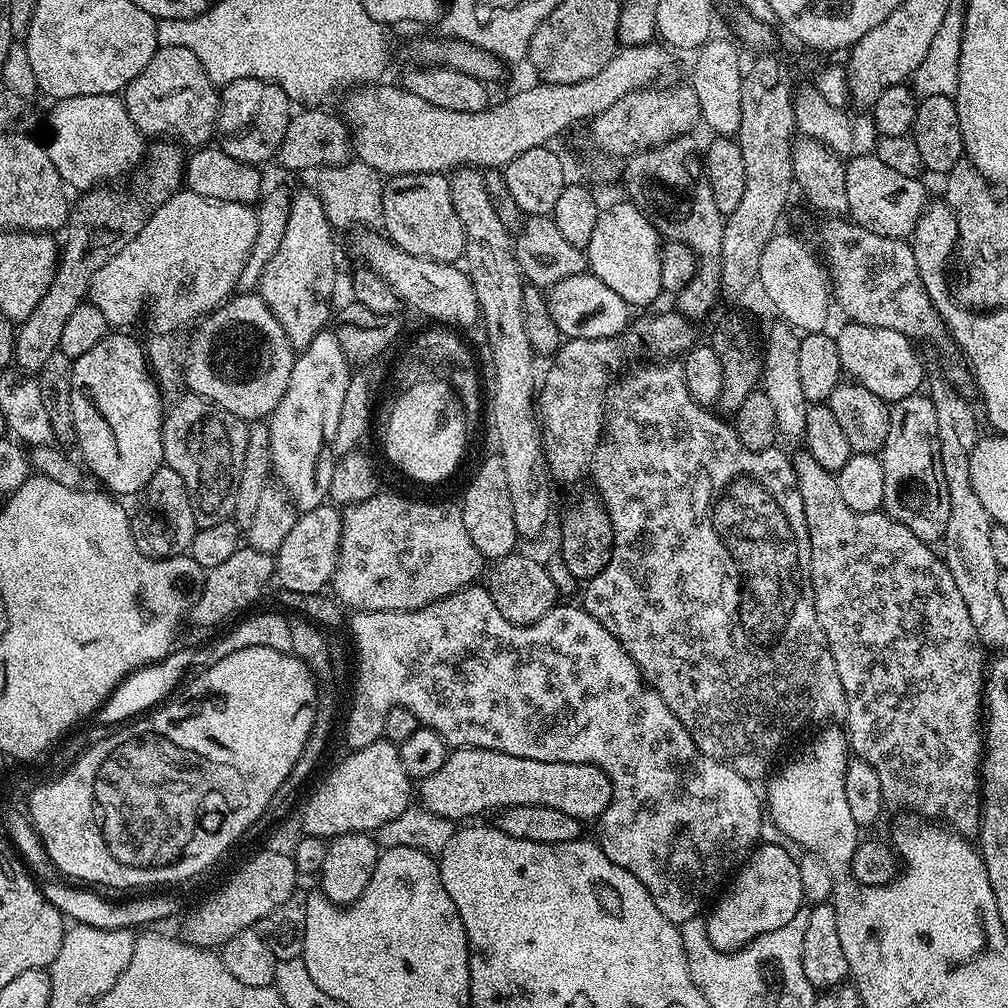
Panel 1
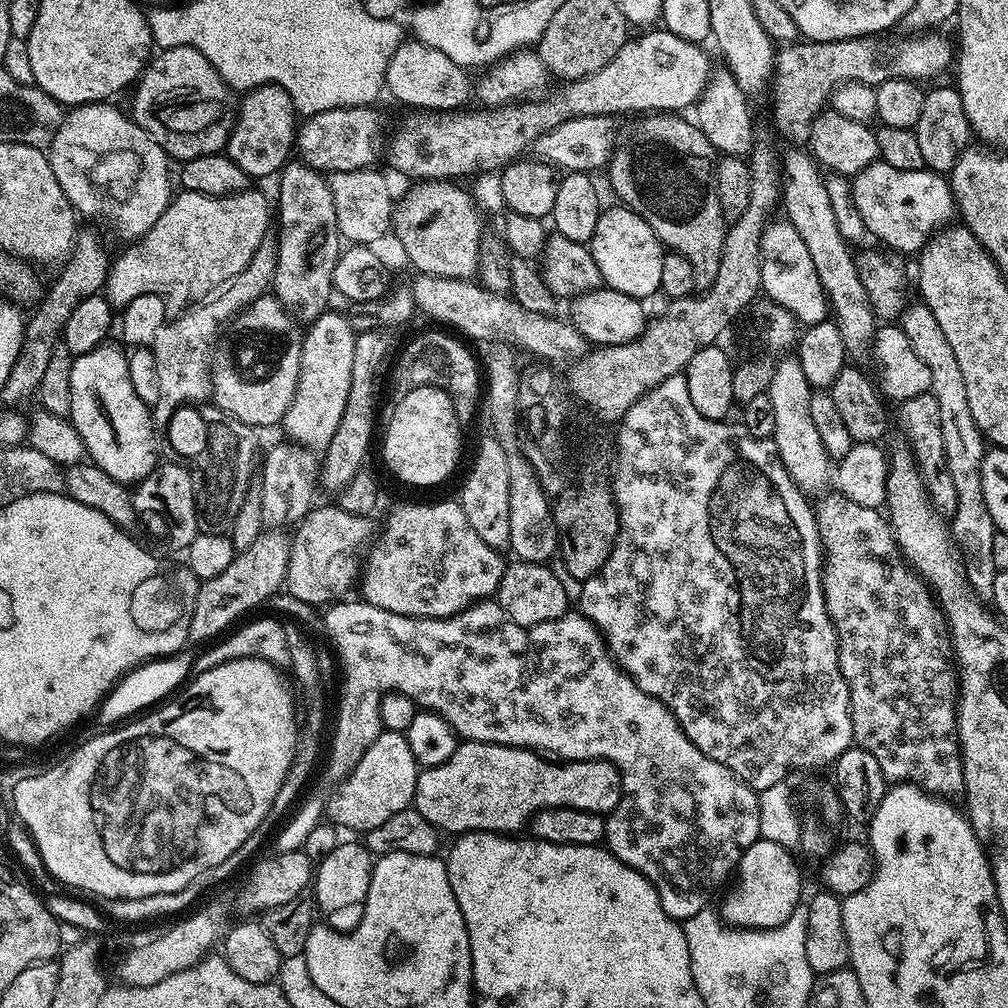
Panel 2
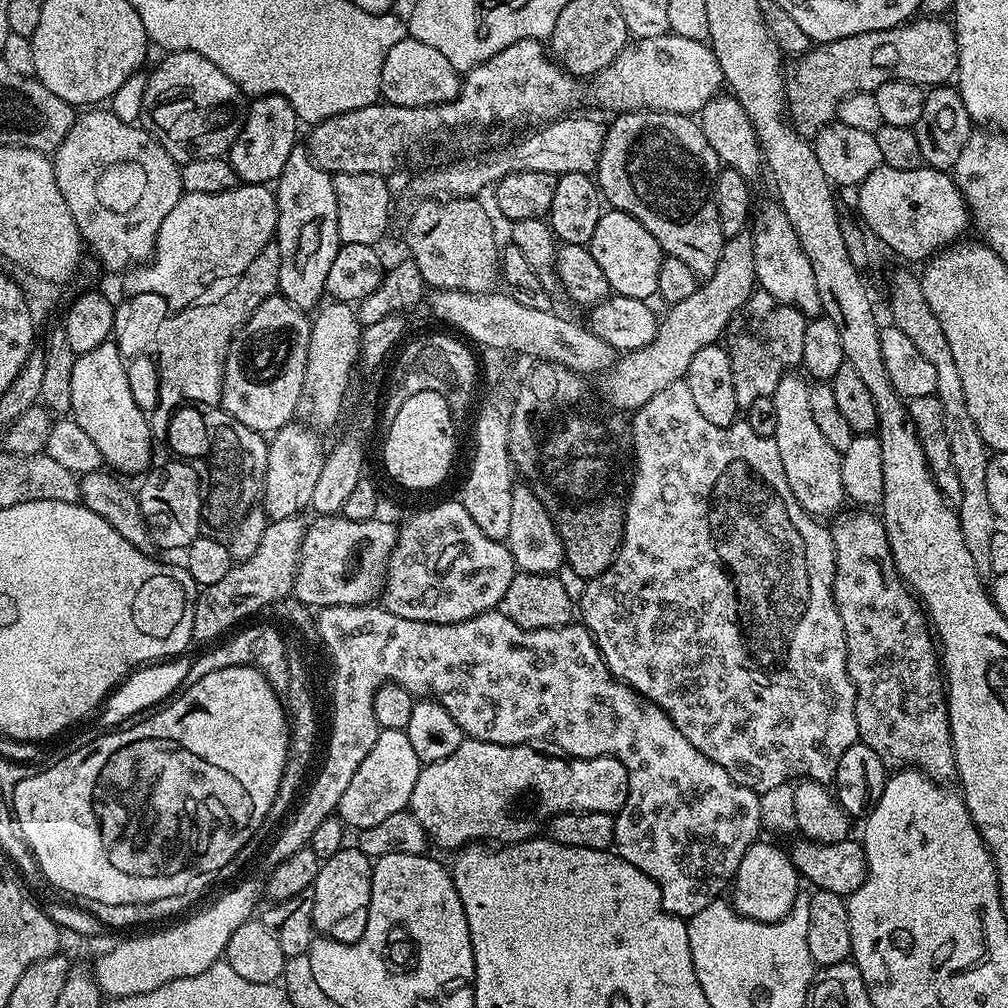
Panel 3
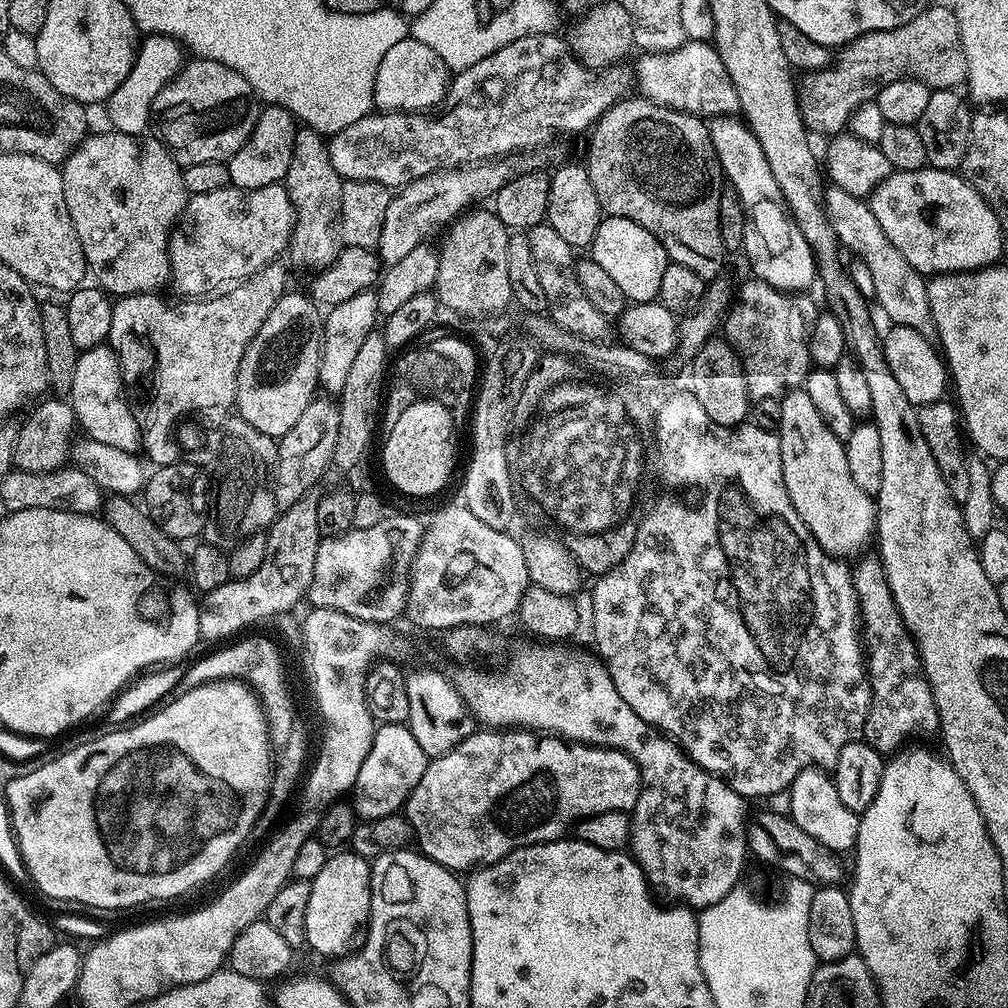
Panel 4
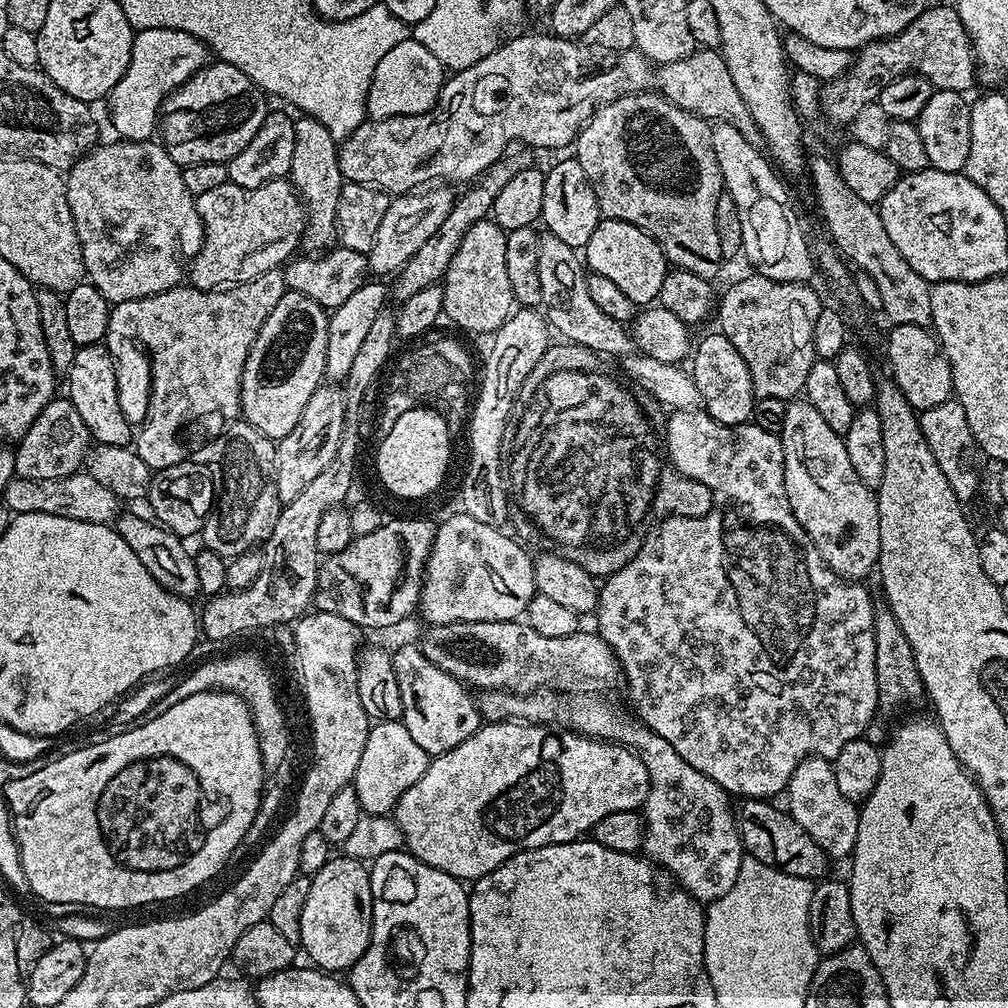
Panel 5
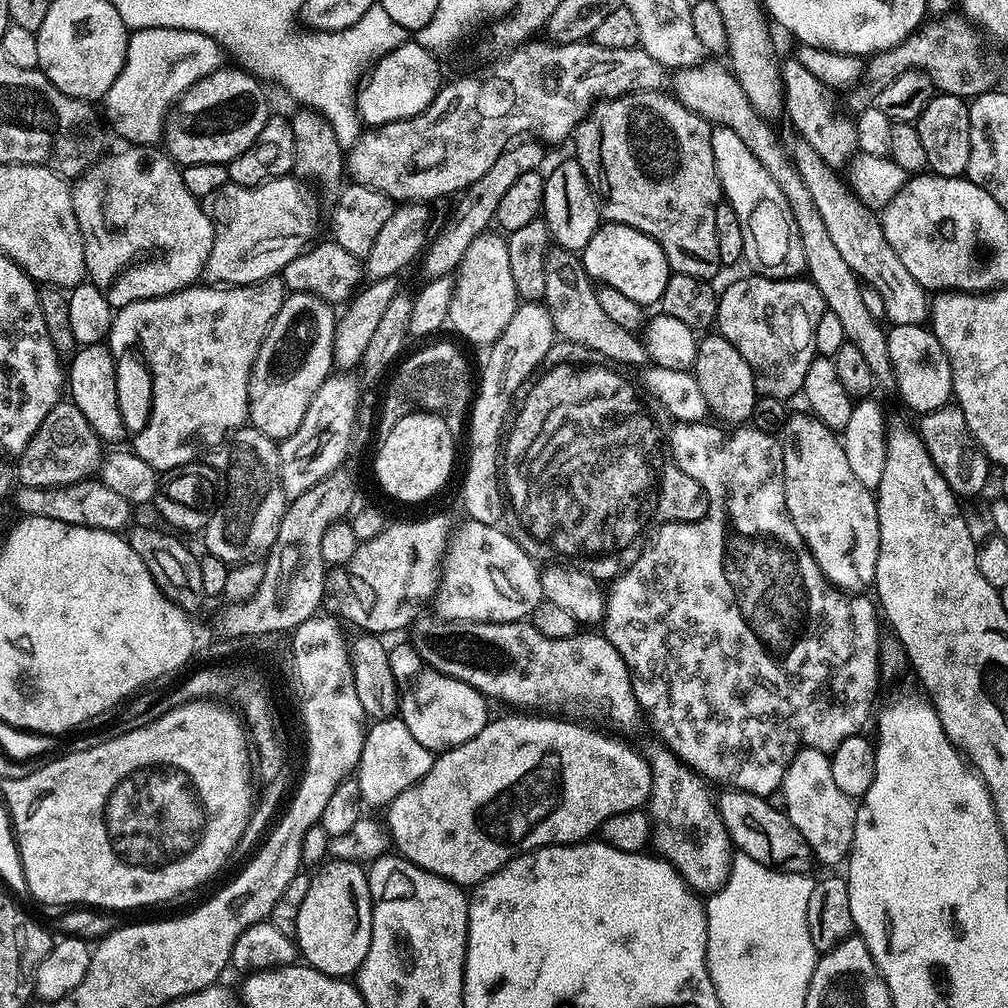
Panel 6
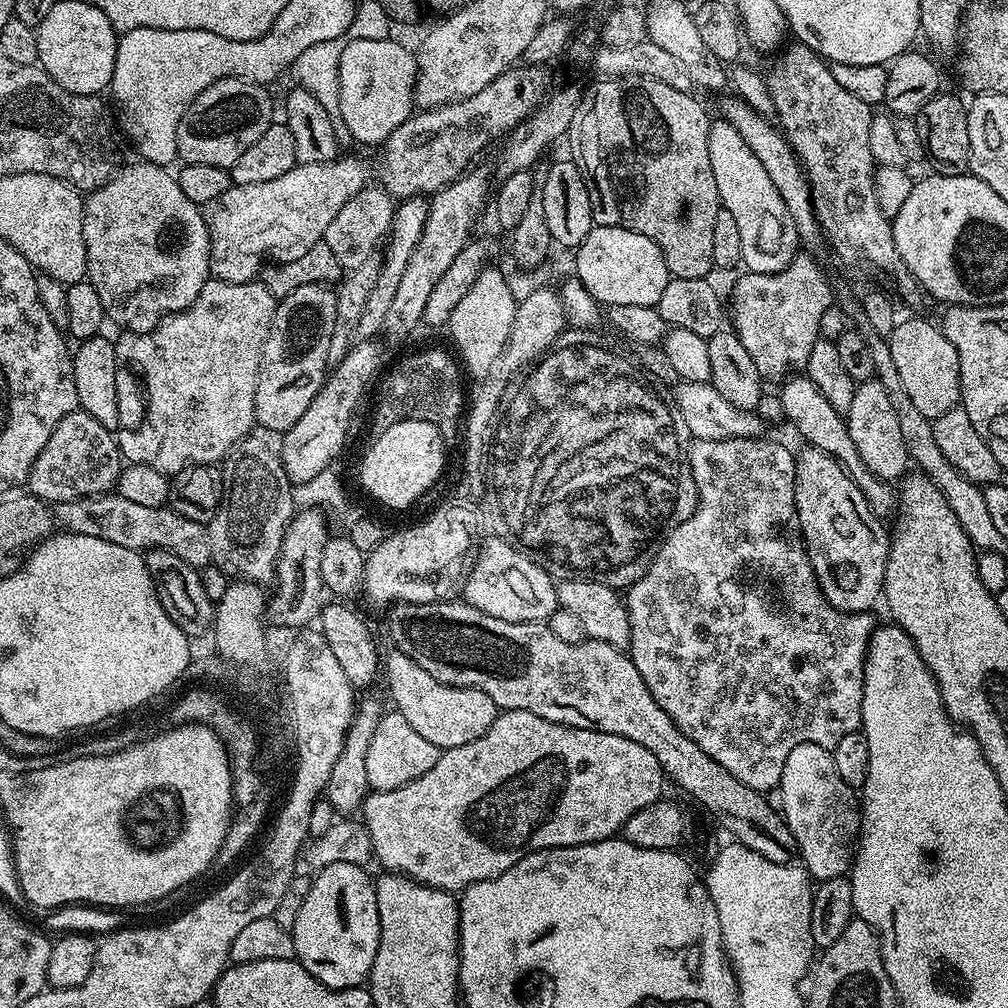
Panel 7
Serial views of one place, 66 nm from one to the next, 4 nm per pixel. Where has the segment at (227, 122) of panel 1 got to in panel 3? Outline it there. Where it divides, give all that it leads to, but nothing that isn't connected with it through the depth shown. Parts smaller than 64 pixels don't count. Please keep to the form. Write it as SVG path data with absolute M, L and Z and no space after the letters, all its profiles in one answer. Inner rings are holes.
M269 94L255 97L248 104L242 130L226 157L236 171L237 181L271 185L279 180L282 166L286 166L286 158L290 158L290 150L298 147L296 127L298 127L296 111L285 96Z

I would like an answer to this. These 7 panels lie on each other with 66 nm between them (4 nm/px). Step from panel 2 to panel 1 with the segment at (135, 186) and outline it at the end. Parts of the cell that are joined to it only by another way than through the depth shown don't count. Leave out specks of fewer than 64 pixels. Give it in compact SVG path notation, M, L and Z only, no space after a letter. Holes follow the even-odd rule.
M82 94L78 98L57 100L51 106L46 147L54 170L58 170L69 189L92 190L107 185L104 184L107 180L126 175L143 161L145 137L130 122L130 114L119 95Z

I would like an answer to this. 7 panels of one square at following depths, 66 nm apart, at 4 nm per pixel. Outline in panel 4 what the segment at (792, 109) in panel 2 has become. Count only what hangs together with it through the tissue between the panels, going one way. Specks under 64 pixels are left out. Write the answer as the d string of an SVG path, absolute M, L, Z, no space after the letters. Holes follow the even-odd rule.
M935 4L923 8L902 26L867 32L843 45L839 49L836 68L825 66L799 77L799 109L809 133L822 131L824 120L846 122L855 108L868 100L875 100L881 88L905 77L922 82L933 90L956 90L965 83L968 67L962 50L958 18L951 7Z

